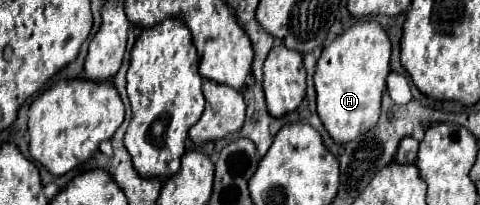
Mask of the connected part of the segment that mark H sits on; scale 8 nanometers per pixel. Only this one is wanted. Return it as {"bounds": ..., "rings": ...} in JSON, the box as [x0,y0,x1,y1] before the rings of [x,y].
{"bounds":[315,20,391,142],"rings":[[[375,20],[355,22],[349,30],[323,48],[315,70],[317,114],[335,142],[351,142],[377,124],[381,94],[389,74],[389,56],[391,42]]]}

